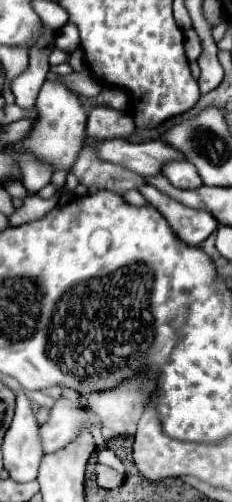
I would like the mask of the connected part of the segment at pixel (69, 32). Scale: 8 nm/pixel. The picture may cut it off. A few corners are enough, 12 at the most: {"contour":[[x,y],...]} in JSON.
{"contour":[[67,22],[55,36],[55,46],[73,52],[79,46],[79,30]]}

